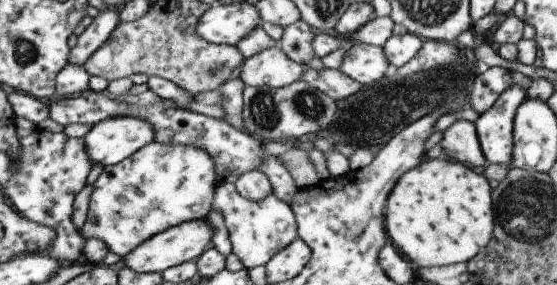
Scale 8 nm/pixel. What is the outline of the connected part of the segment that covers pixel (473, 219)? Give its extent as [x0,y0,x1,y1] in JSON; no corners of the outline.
[384,156,493,267]

